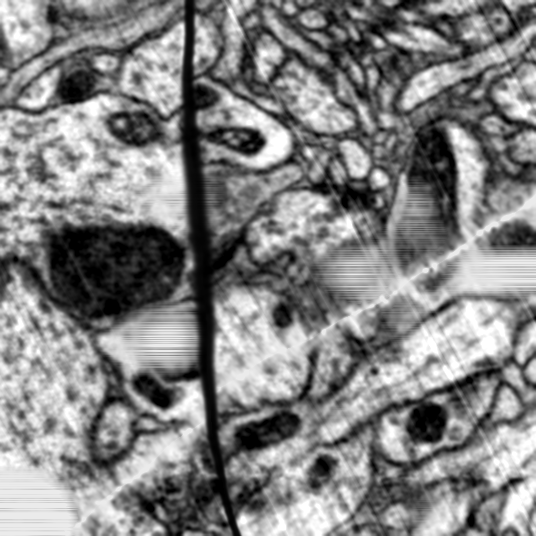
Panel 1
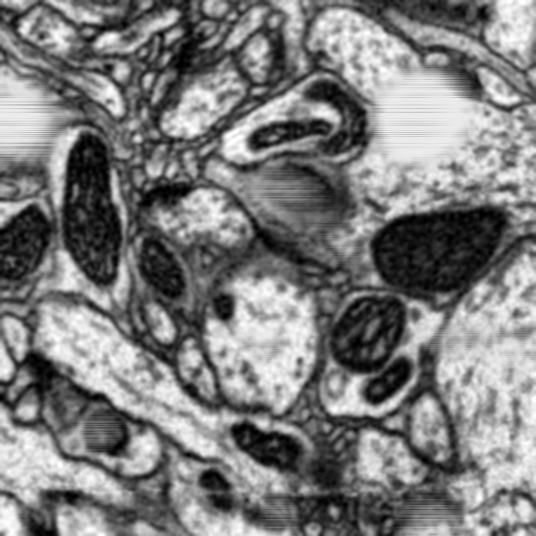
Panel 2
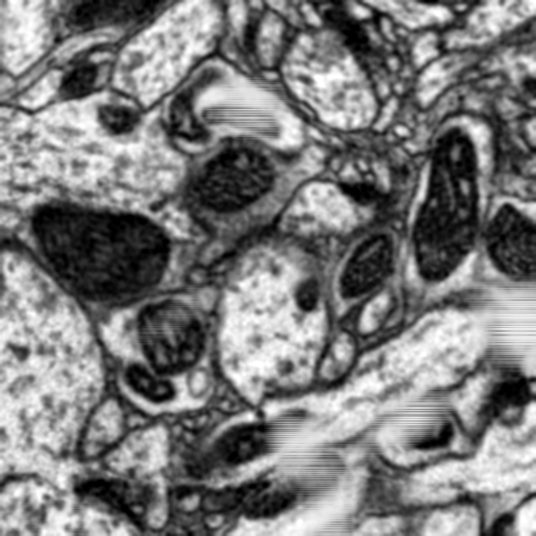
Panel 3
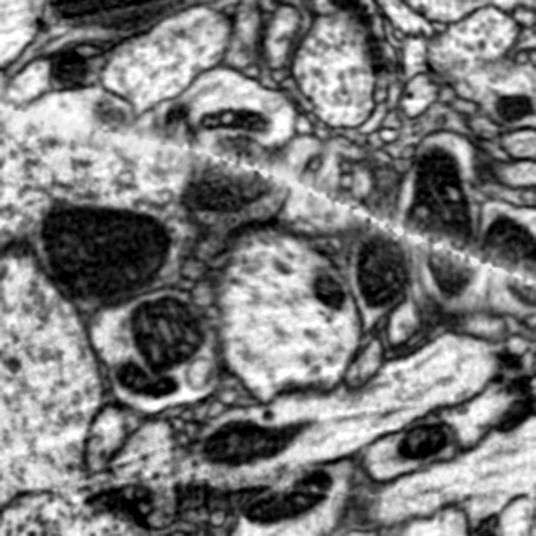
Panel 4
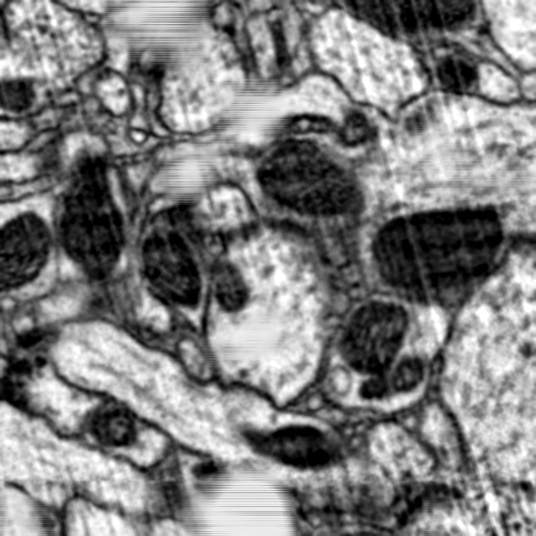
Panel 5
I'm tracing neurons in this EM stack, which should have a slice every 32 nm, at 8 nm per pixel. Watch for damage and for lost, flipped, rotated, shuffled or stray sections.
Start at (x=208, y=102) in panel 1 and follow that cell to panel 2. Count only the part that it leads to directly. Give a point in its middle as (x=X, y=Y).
(x=318, y=98)

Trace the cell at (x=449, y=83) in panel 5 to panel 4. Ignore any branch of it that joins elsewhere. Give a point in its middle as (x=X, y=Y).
(x=70, y=71)

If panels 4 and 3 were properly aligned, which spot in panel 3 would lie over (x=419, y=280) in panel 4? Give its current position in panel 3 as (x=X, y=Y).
(x=403, y=267)

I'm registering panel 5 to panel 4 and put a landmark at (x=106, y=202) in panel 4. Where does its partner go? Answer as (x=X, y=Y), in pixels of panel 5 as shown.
(x=438, y=206)

